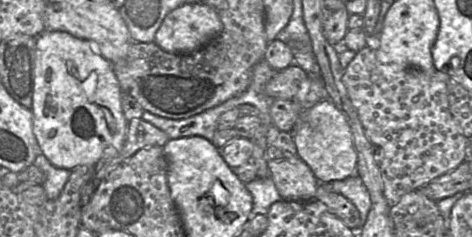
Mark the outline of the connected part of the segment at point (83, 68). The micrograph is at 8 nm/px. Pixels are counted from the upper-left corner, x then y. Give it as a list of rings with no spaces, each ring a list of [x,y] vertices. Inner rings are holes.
[[[44,30],[36,36],[32,129],[42,153],[56,167],[94,166],[102,157],[112,158],[122,149],[128,121],[122,111],[119,81],[113,63],[99,54],[99,46],[64,31]]]

